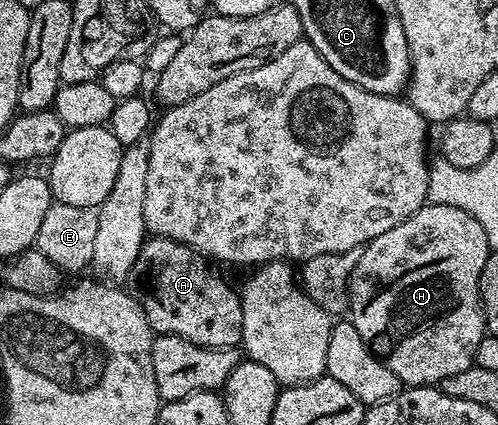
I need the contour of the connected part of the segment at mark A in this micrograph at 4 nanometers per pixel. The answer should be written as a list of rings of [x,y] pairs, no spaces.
[[[149,236],[146,239],[145,245],[139,250],[139,258],[135,258],[133,276],[141,276],[139,299],[143,314],[147,314],[147,322],[153,327],[154,333],[187,338],[187,342],[195,342],[195,346],[208,348],[235,348],[241,344],[243,306],[238,289],[233,289],[212,267],[216,268],[201,253],[171,238]]]

